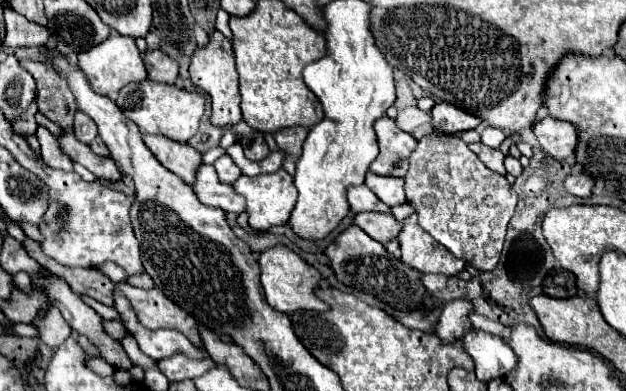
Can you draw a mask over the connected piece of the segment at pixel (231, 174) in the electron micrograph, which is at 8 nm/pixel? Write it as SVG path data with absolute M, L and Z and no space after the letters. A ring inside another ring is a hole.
M225 154L225 156L221 156L217 162L215 162L215 170L217 170L217 174L219 174L219 178L223 180L223 182L227 182L227 184L231 184L231 182L235 182L239 176L241 176L241 170L239 170L239 166Z

